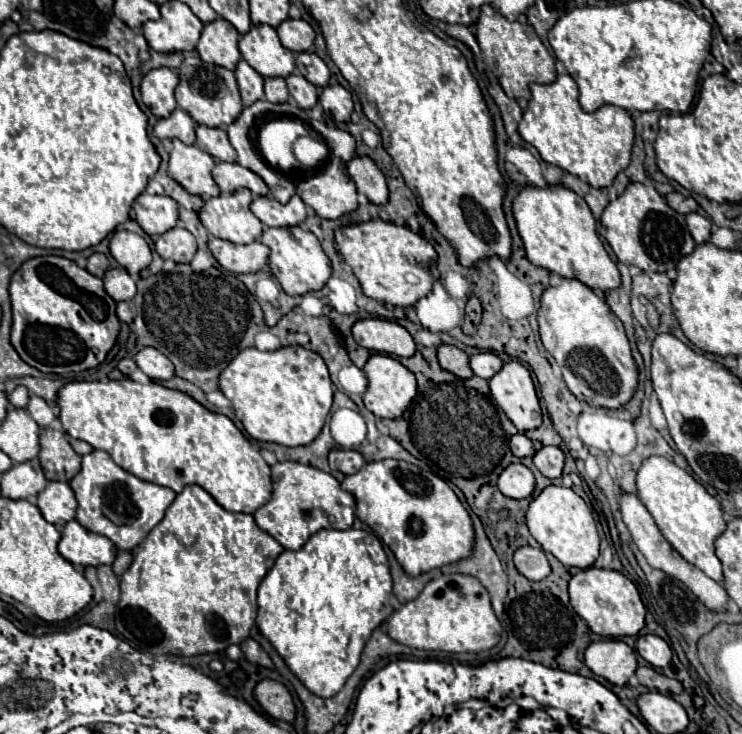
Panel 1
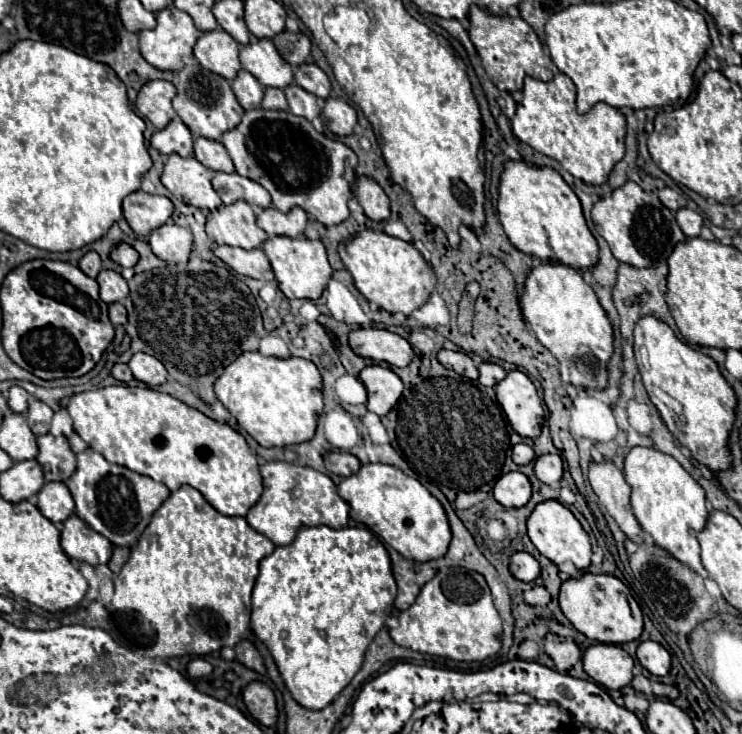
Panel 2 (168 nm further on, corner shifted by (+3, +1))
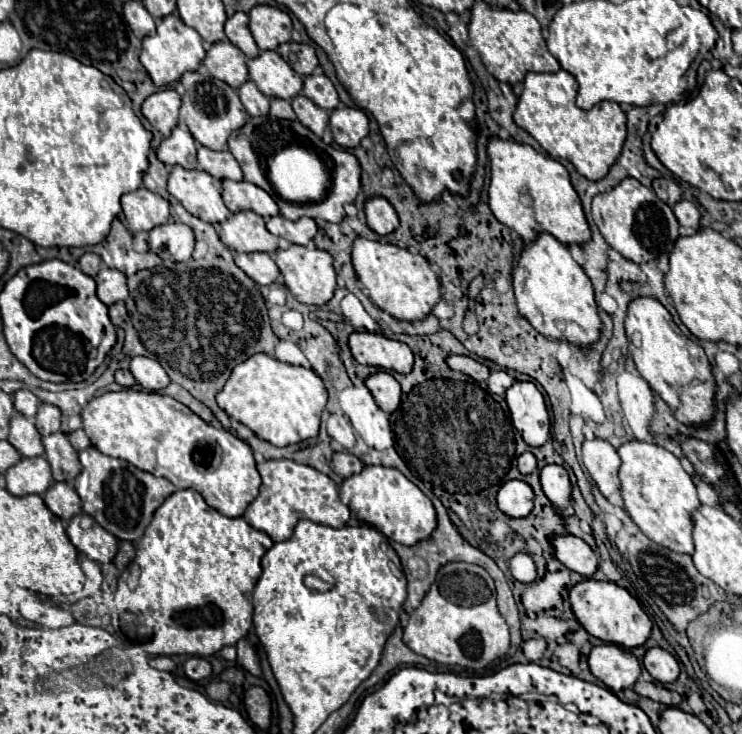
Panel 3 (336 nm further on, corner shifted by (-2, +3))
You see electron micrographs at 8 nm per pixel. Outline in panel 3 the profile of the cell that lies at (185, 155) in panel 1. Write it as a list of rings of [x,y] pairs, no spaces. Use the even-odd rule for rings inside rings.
[[[178,165],[172,167],[168,193],[176,197],[188,213],[206,223],[222,223],[230,215],[222,203],[222,183],[204,171],[186,171]]]

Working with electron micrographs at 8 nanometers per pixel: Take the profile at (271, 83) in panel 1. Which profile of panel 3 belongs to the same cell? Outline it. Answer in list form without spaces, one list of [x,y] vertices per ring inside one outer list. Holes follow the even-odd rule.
[[[270,101],[270,115],[276,117],[276,119],[296,121],[296,115],[294,115],[290,101]]]

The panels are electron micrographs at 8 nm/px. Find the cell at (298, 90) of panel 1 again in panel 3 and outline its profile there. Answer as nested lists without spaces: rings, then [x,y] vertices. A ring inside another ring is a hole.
[[[300,95],[300,97],[294,97],[292,99],[292,109],[298,117],[298,121],[308,127],[314,135],[322,137],[326,125],[328,125],[328,111],[320,109],[318,105],[314,105],[308,97]]]

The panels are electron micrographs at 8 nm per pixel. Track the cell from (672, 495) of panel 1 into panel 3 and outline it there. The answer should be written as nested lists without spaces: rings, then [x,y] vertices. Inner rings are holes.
[[[628,441],[618,447],[622,459],[618,477],[624,509],[638,529],[658,545],[676,553],[692,555],[692,509],[700,505],[692,477],[682,469],[678,457],[660,445],[644,441]]]

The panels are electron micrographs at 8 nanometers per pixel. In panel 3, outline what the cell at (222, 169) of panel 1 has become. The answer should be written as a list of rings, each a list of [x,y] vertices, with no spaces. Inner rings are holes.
[[[224,179],[222,187],[224,187],[222,191],[224,205],[232,213],[240,213],[248,209],[262,215],[264,219],[278,215],[276,201],[268,193],[264,193],[260,187],[246,181],[230,181],[230,179]]]

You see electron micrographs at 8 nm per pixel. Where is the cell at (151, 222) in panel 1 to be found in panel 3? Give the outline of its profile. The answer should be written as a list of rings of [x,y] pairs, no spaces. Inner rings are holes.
[[[136,189],[132,193],[126,193],[120,203],[130,233],[150,231],[156,225],[164,225],[170,217],[170,203],[148,189]]]

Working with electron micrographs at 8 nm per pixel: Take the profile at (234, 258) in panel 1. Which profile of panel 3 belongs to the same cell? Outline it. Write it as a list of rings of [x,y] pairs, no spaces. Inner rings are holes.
[[[234,253],[236,265],[258,285],[276,283],[280,269],[268,253]]]

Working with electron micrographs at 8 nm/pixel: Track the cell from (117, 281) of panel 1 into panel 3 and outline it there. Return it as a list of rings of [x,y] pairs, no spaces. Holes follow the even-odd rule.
[[[102,267],[100,273],[96,275],[96,285],[98,285],[98,299],[104,305],[112,305],[116,301],[124,301],[128,297],[128,287],[126,287],[126,275],[120,273],[118,269]]]

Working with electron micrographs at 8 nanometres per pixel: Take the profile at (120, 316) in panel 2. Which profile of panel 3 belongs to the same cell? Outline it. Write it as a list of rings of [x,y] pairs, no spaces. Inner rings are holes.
[[[122,301],[110,305],[110,319],[112,319],[112,323],[114,323],[116,327],[120,327],[120,325],[128,319],[128,313],[126,313],[126,307],[124,307]]]

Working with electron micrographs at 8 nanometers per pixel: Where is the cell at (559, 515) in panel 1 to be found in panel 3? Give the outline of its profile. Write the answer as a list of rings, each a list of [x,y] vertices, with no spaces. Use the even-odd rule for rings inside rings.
[[[574,535],[554,537],[554,549],[556,549],[558,561],[566,565],[570,571],[580,573],[582,577],[592,577],[596,573],[598,559],[582,539]]]

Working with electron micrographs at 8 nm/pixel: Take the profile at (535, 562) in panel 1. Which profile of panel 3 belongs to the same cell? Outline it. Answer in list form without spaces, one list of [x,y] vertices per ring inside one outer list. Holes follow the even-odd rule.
[[[518,553],[510,559],[510,573],[520,583],[532,583],[536,579],[536,565],[526,553]]]

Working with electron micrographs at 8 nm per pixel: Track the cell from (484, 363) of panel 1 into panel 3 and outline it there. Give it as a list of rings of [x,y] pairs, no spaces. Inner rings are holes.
[[[494,371],[490,373],[490,379],[488,379],[488,389],[490,393],[496,393],[496,395],[504,395],[506,389],[510,389],[514,383],[514,379],[506,373],[506,371]]]

